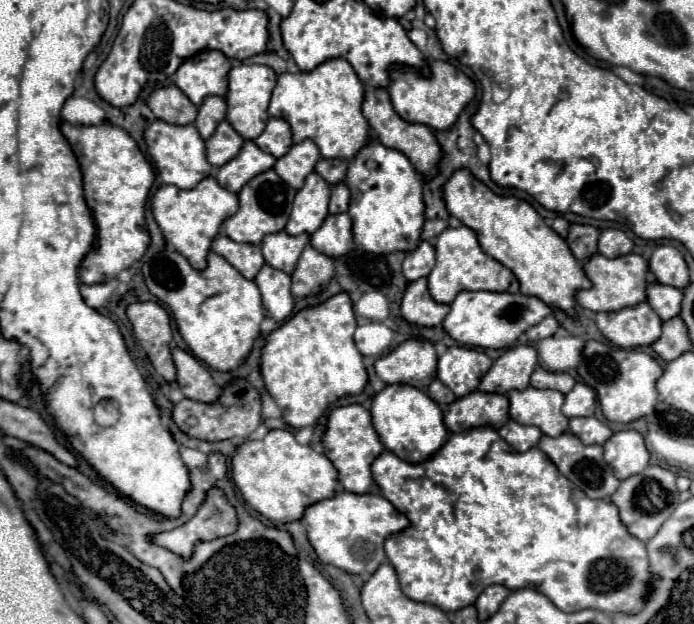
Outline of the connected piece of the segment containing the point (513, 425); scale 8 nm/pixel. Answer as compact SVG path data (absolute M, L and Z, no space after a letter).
M508 419L502 427L498 427L498 435L516 451L528 451L532 447L536 447L536 443L542 437L542 431L538 427L528 427L528 425L520 425L512 419Z

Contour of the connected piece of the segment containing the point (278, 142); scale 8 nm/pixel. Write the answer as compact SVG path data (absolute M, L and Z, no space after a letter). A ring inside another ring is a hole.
M270 117L262 135L254 139L254 143L274 155L274 157L280 157L284 155L284 151L288 151L288 147L292 145L292 133L290 133L290 127L284 119L276 119L276 117Z

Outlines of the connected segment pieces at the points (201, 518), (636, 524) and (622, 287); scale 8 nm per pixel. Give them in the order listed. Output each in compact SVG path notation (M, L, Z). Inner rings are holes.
M220 489L208 491L206 503L198 509L198 513L184 525L151 537L156 545L168 547L178 555L192 555L192 547L196 541L208 541L216 537L224 537L236 531L236 511L226 501Z
M648 465L640 475L632 475L624 479L618 487L618 491L610 497L610 501L620 511L620 521L628 529L628 533L640 541L648 541L656 535L656 531L662 527L662 523L672 515L678 501L678 489L676 489L676 475L668 469Z
M594 253L584 263L584 273L590 279L592 287L590 289L578 289L576 291L576 303L584 309L590 309L590 311L618 311L622 307L642 303L646 299L646 295L644 295L646 267L648 267L648 263L640 255L634 255L634 253L614 257L614 259L608 259L600 253Z

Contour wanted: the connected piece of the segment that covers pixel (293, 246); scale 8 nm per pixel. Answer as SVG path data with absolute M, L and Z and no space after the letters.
M284 231L270 233L260 243L266 263L284 273L292 273L304 245L308 245L308 233L292 237L292 235L286 235Z

